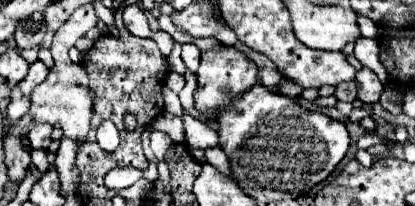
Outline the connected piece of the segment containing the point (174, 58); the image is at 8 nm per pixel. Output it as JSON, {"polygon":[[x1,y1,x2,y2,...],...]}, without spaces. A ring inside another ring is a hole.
{"polygon":[[174,42,174,49,171,51,171,54,167,58,170,69,182,75,185,75,185,65,181,58,181,44]]}

